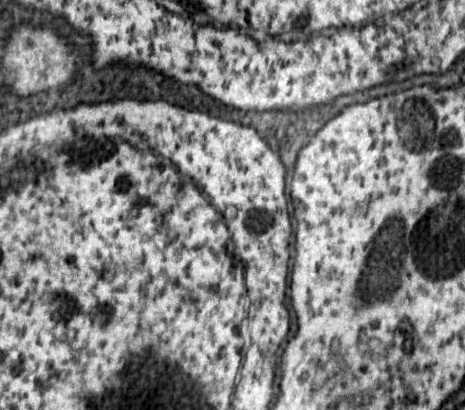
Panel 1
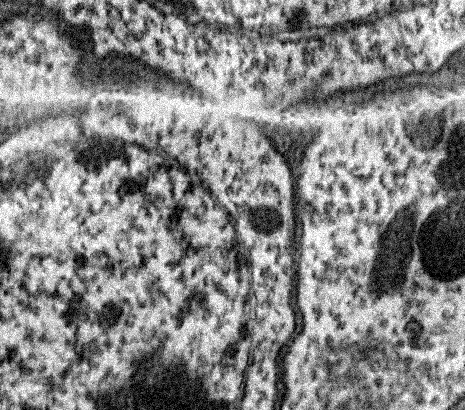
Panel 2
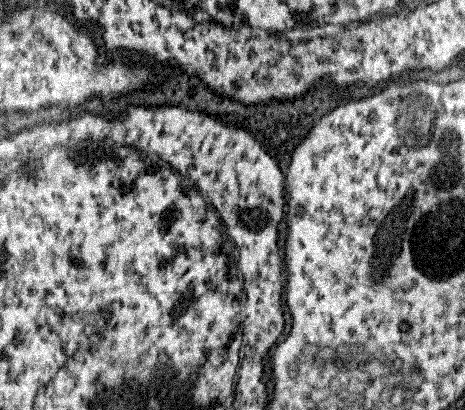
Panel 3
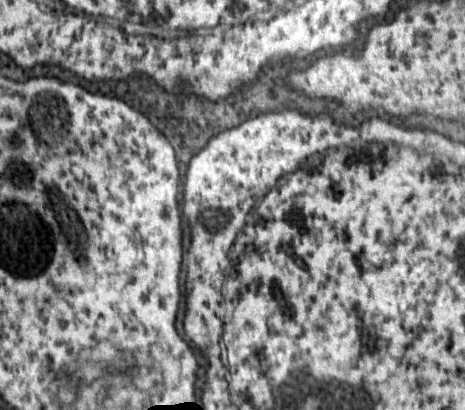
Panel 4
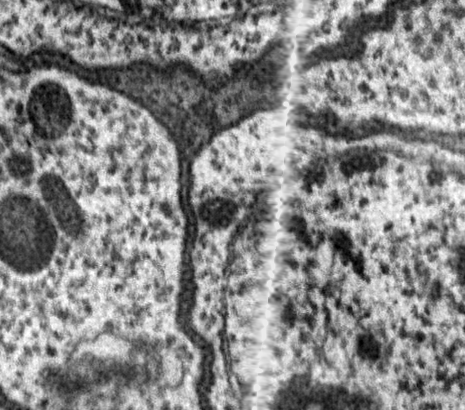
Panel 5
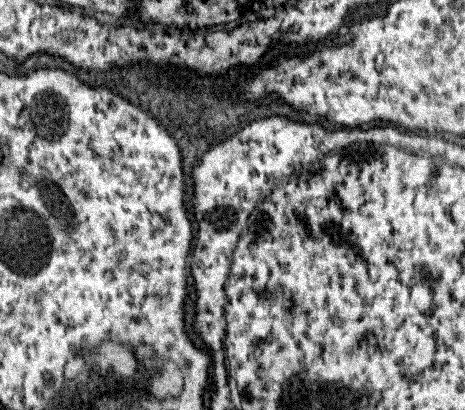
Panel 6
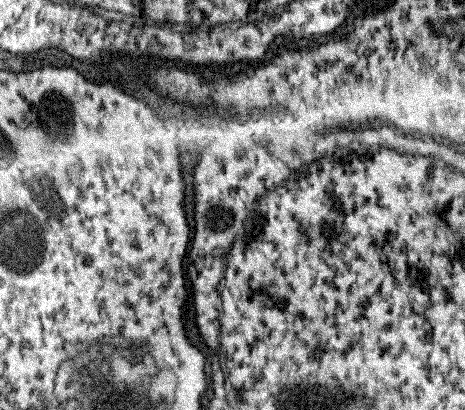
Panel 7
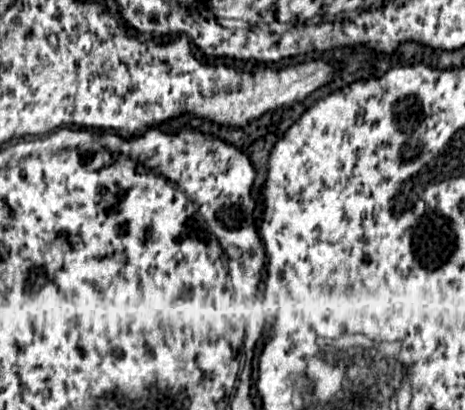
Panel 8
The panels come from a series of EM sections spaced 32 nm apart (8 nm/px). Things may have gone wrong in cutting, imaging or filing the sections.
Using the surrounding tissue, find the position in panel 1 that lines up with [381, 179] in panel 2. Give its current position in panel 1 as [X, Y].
[373, 179]

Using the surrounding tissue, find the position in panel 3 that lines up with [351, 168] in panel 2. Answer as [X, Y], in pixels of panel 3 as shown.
[343, 169]

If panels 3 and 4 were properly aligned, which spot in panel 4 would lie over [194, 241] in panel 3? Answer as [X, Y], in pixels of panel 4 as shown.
[270, 241]

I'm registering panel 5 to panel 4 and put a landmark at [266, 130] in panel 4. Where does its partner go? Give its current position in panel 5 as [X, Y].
[269, 123]

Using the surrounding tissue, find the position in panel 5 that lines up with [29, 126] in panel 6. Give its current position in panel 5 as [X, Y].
[29, 119]

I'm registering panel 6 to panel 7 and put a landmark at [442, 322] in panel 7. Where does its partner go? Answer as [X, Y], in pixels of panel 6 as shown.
[448, 321]

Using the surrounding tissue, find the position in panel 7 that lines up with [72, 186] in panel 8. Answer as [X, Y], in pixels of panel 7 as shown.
[380, 187]

